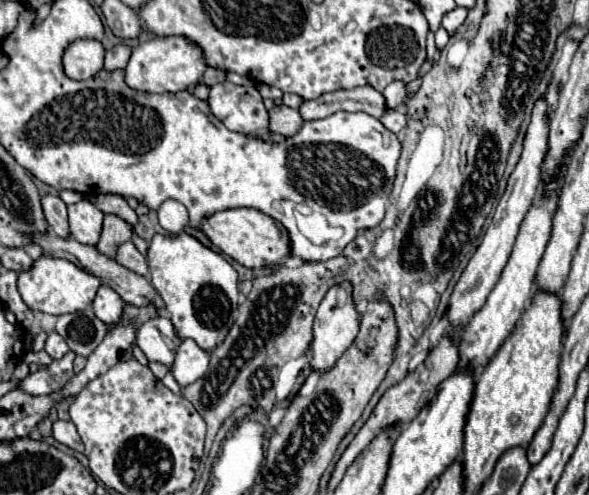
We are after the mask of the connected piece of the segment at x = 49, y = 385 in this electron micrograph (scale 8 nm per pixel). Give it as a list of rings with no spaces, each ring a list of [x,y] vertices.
[[[69,351],[63,359],[57,359],[49,367],[29,373],[25,379],[17,381],[17,387],[33,397],[59,393],[75,375],[73,373],[73,359],[75,359],[75,353]]]

